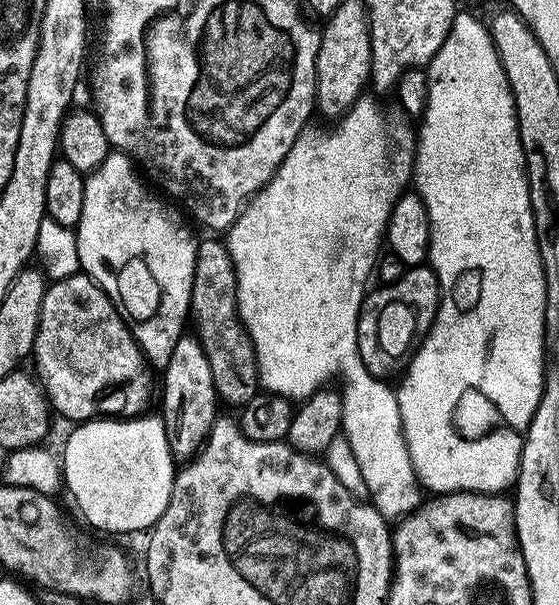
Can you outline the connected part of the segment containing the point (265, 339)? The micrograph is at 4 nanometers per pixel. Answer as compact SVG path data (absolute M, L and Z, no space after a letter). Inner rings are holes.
M360 96L348 109L346 113L338 119L339 122L332 130L311 130L304 129L298 140L289 148L285 160L277 168L277 172L268 180L255 197L250 199L239 212L239 218L234 222L230 230L226 231L225 241L227 251L235 265L235 275L237 276L237 288L239 289L239 318L243 321L243 326L247 330L247 335L251 337L251 343L255 349L255 359L259 365L259 380L262 389L268 394L279 394L288 400L306 400L317 391L324 389L328 385L330 378L339 377L338 385L341 387L343 396L343 429L342 437L349 440L349 448L353 448L353 456L357 456L357 464L361 467L361 472L365 476L367 485L367 498L370 505L375 507L375 511L388 520L399 520L409 515L421 505L421 487L419 480L415 476L413 460L409 460L409 448L405 444L405 436L401 428L401 416L399 415L399 405L395 399L395 390L387 387L388 383L382 378L374 378L365 368L361 360L361 352L357 344L357 320L359 319L359 309L363 303L365 295L368 293L369 285L367 281L371 278L371 269L375 266L375 257L379 254L379 246L384 245L387 233L387 221L391 215L393 204L408 189L409 183L413 178L415 168L415 148L413 141L413 130L407 126L399 126L395 130L395 151L391 154L391 138L387 135L387 118L383 115L383 110L379 107L379 102L375 98Z

